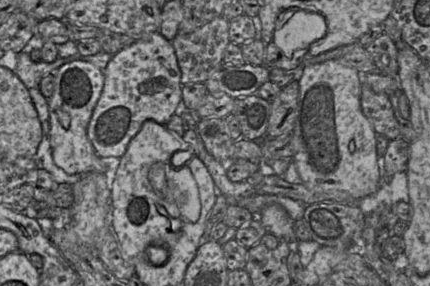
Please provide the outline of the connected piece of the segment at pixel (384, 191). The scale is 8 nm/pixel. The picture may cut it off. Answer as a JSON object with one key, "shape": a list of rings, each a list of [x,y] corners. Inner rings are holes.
{"shape":[[[379,157],[380,182],[373,194],[356,201],[356,204],[365,216],[375,210],[391,209],[398,202],[409,203],[408,180],[406,172],[399,172],[387,176],[383,168],[383,157]]]}

